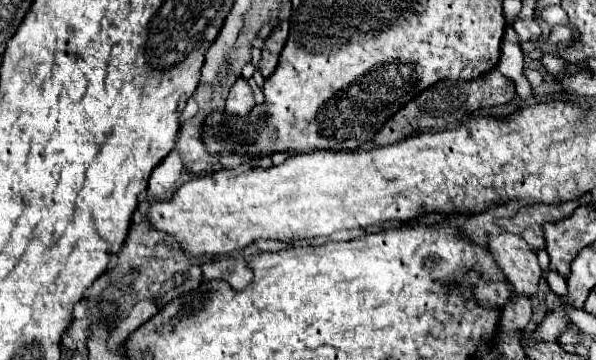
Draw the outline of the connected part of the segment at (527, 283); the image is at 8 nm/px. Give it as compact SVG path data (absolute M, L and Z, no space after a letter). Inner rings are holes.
M515 233L489 235L489 253L501 267L505 277L513 283L515 291L521 295L535 295L541 281L541 267L537 263L535 251Z

